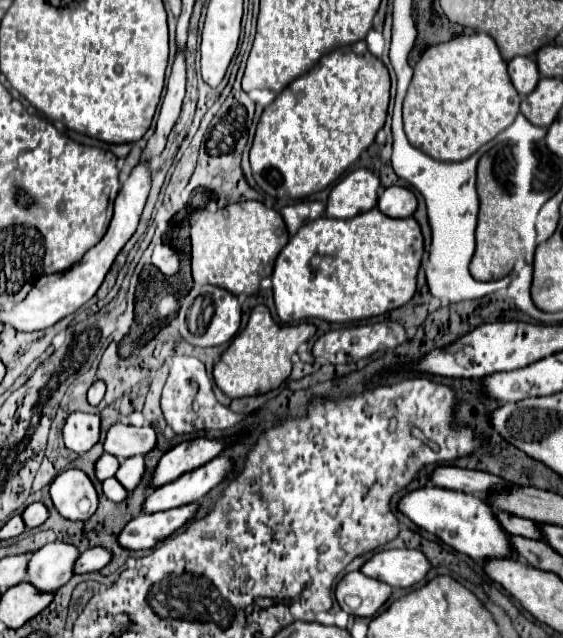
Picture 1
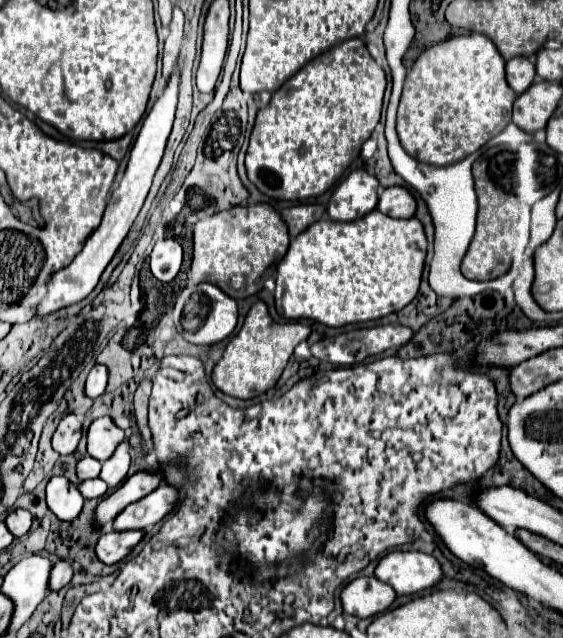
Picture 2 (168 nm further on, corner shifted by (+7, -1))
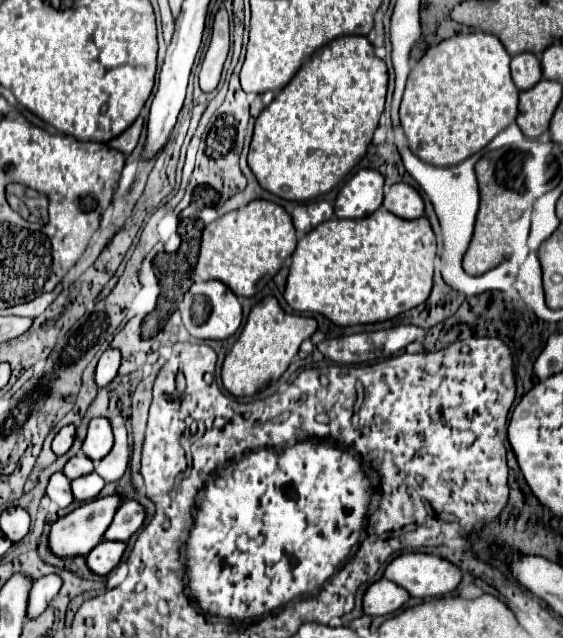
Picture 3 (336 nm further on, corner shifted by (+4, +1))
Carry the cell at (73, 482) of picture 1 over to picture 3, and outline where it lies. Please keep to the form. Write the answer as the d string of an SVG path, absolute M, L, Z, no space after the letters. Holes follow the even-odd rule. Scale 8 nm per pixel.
M55 473L49 479L47 485L47 495L51 501L55 501L61 509L69 507L73 503L73 491L71 491L71 481L63 473Z

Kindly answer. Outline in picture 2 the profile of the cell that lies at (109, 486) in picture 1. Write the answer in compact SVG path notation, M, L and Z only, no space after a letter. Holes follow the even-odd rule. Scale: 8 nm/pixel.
M88 479L88 481L80 481L78 485L76 485L78 489L80 489L80 495L84 497L84 499L98 499L98 497L102 497L104 493L106 493L106 489L108 489L108 485L102 481L102 479Z

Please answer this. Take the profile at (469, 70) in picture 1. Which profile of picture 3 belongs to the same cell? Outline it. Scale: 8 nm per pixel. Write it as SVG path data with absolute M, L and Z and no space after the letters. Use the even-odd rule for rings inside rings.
M483 31L459 33L435 47L429 47L409 75L399 109L401 127L405 131L409 149L421 161L427 161L431 165L457 165L473 153L481 151L499 131L511 125L517 117L519 89L511 81L509 61L511 57L505 51L503 43L495 35Z

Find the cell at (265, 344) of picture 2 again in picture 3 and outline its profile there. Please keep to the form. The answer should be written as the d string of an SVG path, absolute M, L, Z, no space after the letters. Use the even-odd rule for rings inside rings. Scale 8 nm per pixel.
M275 297L261 299L249 313L247 323L235 341L233 349L227 353L221 379L225 389L235 397L249 397L255 395L259 389L267 387L271 381L277 381L285 369L289 367L291 359L297 355L299 345L309 339L317 329L317 321L313 317L301 315L287 315Z

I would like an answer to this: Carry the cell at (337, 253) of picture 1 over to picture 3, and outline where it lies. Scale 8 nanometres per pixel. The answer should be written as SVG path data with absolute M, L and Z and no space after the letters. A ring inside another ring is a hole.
M385 207L363 219L329 219L299 239L291 255L285 301L297 313L321 313L335 325L393 319L429 297L435 235L425 217L407 221Z

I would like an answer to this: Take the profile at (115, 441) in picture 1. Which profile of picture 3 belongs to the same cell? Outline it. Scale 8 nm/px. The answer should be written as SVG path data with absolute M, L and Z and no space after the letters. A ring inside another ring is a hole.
M105 417L91 419L87 437L83 441L85 455L97 463L103 459L103 455L111 451L111 447L113 447L113 429L111 429L109 419Z

